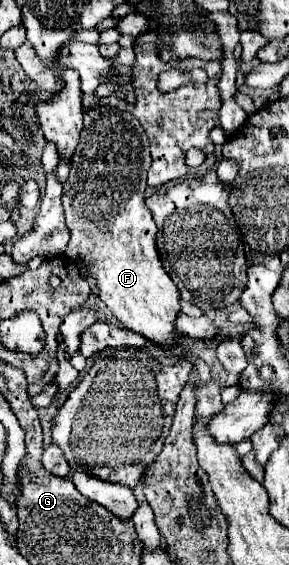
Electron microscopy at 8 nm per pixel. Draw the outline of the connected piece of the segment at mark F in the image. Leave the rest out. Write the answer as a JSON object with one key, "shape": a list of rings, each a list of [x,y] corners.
{"shape":[[[95,104],[83,110],[83,130],[79,142],[85,142],[85,146],[81,144],[77,152],[73,152],[67,188],[69,192],[75,192],[75,206],[63,206],[67,228],[71,232],[65,256],[87,266],[97,282],[101,300],[127,330],[139,332],[157,346],[171,346],[179,336],[173,324],[177,314],[181,312],[179,290],[163,268],[161,254],[157,252],[155,244],[157,226],[149,208],[145,206],[147,170],[151,166],[149,140],[145,136],[145,130],[139,128],[135,116],[119,116],[119,110],[113,106]]]}

